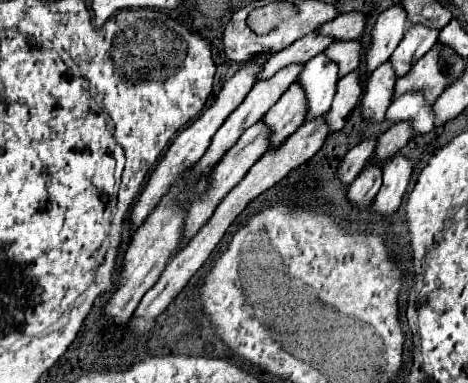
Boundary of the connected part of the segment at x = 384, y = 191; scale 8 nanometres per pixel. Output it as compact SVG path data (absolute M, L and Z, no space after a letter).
M395 154L393 158L389 158L385 162L385 166L383 166L383 186L377 192L375 206L373 206L373 210L377 214L387 216L387 214L393 214L399 208L403 194L407 190L411 172L413 172L413 162L407 156Z

